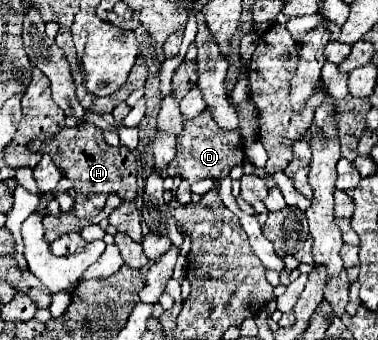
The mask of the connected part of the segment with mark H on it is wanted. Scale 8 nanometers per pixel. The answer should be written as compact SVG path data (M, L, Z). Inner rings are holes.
M80 124L74 128L62 128L52 138L36 138L30 144L30 150L34 152L54 152L54 164L60 170L64 178L72 182L72 188L76 190L74 198L74 214L78 218L94 218L102 208L110 194L118 194L122 200L134 200L136 198L136 158L134 154L124 146L110 146L106 144L102 130L94 128L92 124Z

